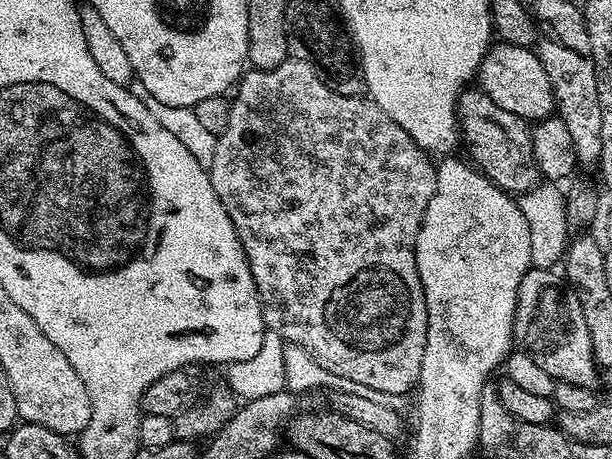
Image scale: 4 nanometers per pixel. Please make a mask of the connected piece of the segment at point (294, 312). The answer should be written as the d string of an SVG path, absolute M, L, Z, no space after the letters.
M293 58L280 62L280 66L273 70L250 68L243 71L230 100L228 130L217 138L216 154L212 154L212 162L208 165L212 190L216 190L216 198L220 198L224 210L228 210L228 218L232 218L232 226L242 243L256 282L267 329L278 334L286 344L302 347L324 370L338 374L340 378L383 391L388 398L394 398L410 387L411 391L420 378L420 362L424 362L424 346L428 338L428 310L420 274L416 270L414 247L424 210L436 190L438 174L435 161L403 128L396 126L396 122L392 122L374 100L365 95L336 94L318 77L316 70L308 66L308 62Z

